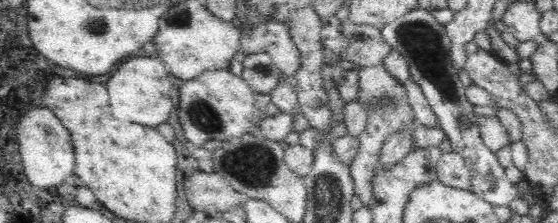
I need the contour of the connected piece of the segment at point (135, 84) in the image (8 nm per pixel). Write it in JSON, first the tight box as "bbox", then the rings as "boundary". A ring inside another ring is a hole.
{"bbox":[106,56,174,126],"boundary":[[[134,56],[122,62],[118,70],[112,74],[112,78],[106,82],[114,116],[120,120],[130,120],[134,124],[144,124],[144,126],[160,126],[162,122],[166,122],[174,108],[172,98],[168,94],[172,88],[168,75],[169,71],[165,63],[156,58]],[[150,92],[160,92],[160,94],[150,94]]]}

